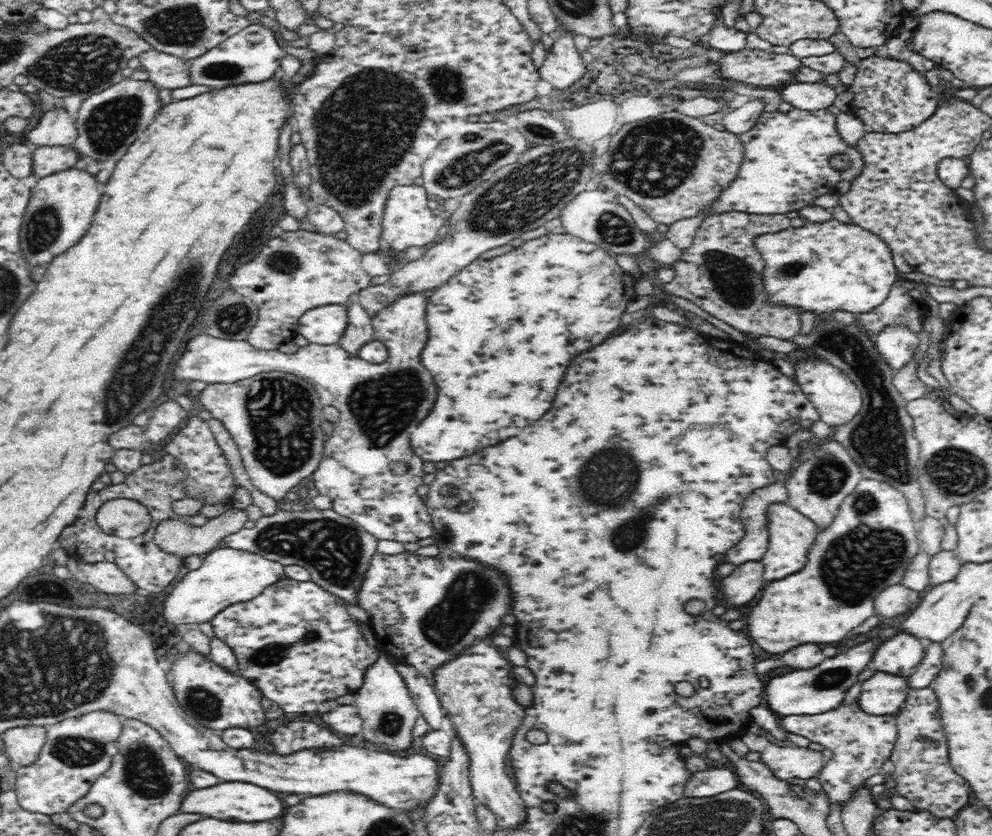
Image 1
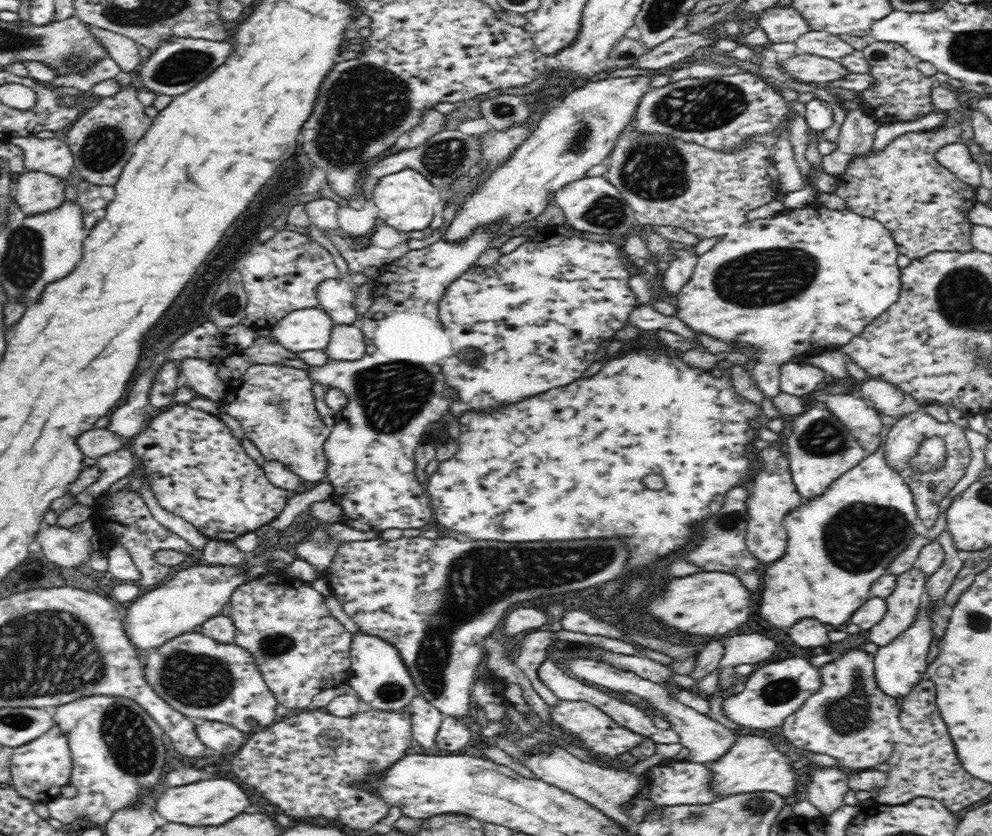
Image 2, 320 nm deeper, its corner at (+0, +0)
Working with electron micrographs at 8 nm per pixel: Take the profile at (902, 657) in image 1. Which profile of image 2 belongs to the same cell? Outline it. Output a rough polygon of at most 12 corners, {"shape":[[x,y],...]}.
{"shape":[[917,566],[897,576],[886,615],[869,630],[886,646],[918,615],[927,577]]}

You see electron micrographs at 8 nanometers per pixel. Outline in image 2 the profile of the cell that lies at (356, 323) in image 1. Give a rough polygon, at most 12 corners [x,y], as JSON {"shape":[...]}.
{"shape":[[340,277],[316,288],[333,324],[355,324],[352,284]]}

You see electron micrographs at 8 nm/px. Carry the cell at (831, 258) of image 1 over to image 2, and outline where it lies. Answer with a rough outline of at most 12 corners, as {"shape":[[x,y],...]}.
{"shape":[[848,208],[746,219],[698,255],[674,316],[783,364],[898,300],[899,252]]}

